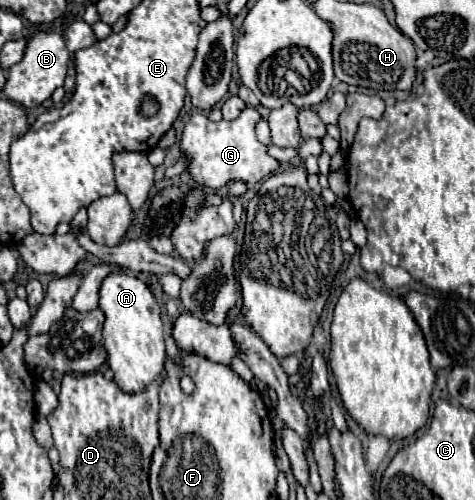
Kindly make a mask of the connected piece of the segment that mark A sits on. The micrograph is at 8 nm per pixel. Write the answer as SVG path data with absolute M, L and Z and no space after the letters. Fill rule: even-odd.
M124 269L112 271L100 285L98 307L104 311L104 347L108 351L108 365L112 365L114 381L120 389L136 393L150 385L162 371L166 359L164 331L160 319L160 305L148 285Z

